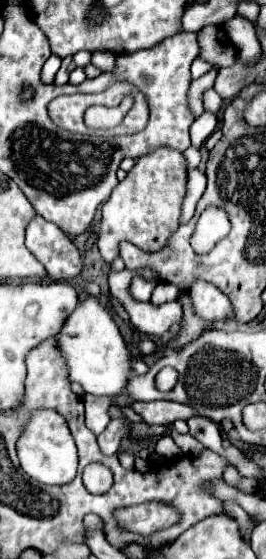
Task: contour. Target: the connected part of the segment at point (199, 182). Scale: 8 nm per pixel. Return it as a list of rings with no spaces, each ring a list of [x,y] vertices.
[[[199,168],[188,172],[187,194],[182,204],[181,225],[186,224],[193,217],[196,205],[206,188],[206,176]]]

